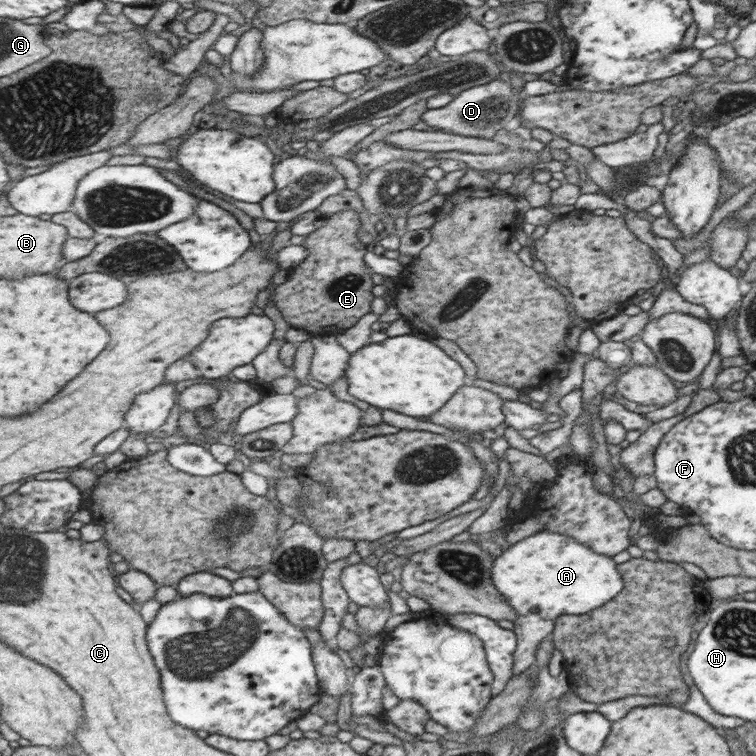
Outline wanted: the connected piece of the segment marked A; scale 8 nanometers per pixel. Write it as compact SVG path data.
M545 530L509 545L491 564L490 574L491 583L517 613L512 631L518 636L518 647L511 675L524 672L535 662L537 644L551 633L559 615L588 614L591 608L594 611L620 594L625 586L609 556L596 553L573 537Z

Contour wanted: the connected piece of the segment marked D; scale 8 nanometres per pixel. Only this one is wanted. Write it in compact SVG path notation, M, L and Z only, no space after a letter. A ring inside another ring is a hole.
M499 79L485 82L481 85L473 85L459 91L451 102L441 108L427 109L420 116L420 121L431 128L431 131L440 131L446 134L459 134L477 138L492 139L495 133L501 129L507 129L513 125L513 115L519 108L517 94L509 82Z

